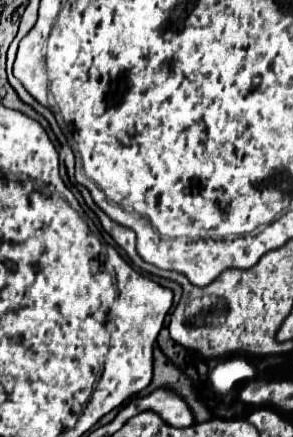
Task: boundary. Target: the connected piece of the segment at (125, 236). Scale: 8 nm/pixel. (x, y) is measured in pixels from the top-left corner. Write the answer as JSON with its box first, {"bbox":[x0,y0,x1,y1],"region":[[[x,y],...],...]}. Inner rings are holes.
{"bbox":[84,196,138,260],"region":[[[88,196],[88,198],[84,198],[86,200],[86,204],[96,212],[96,216],[100,218],[100,222],[102,222],[102,228],[116,240],[116,244],[128,254],[128,258],[130,260],[134,260],[136,256],[138,256],[138,252],[136,252],[136,246],[134,246],[134,230],[130,230],[130,228],[126,228],[126,226],[120,226],[120,224],[116,224],[114,220],[110,220],[96,204],[94,204],[94,200],[92,200],[92,196]]]}

